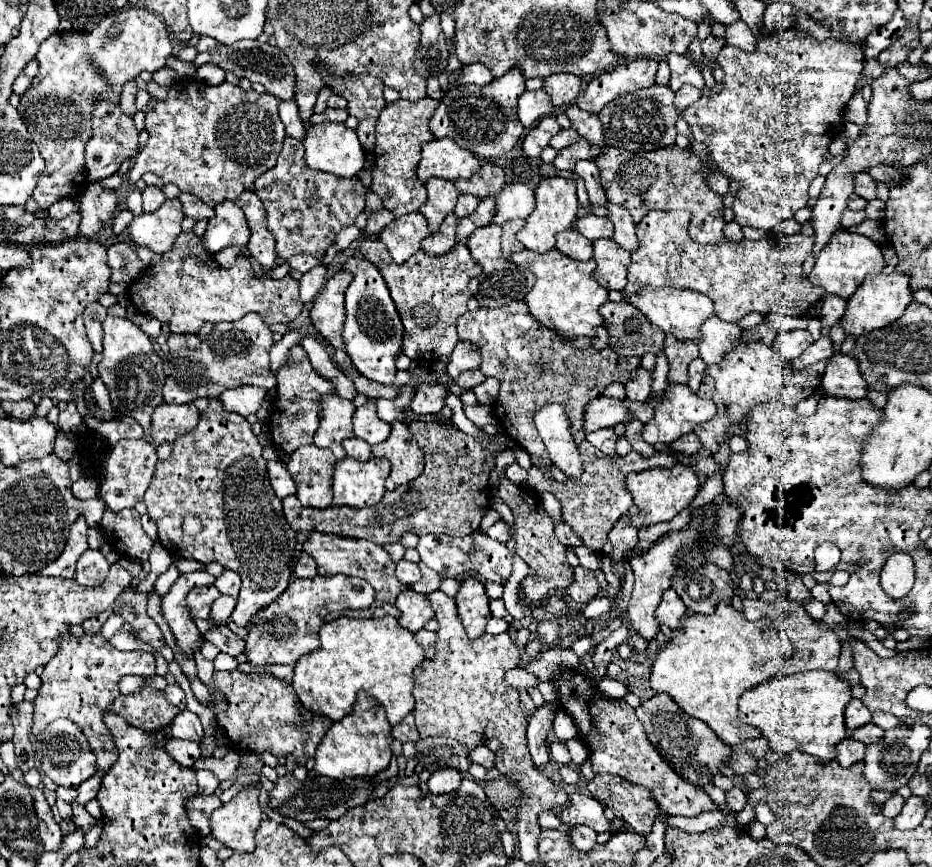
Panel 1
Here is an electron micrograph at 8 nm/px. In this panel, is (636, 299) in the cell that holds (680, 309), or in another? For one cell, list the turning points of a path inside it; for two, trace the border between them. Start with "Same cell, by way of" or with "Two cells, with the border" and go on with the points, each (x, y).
Same cell, by way of (672, 304)

